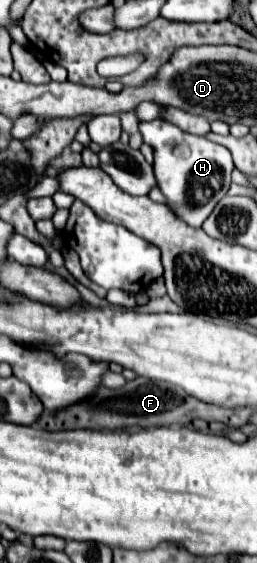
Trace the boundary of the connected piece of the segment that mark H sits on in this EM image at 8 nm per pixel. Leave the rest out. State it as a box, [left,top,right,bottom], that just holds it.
[140,119,234,225]

